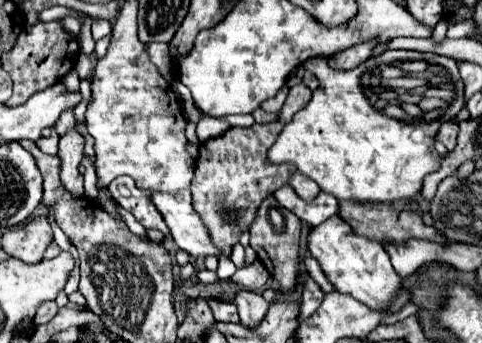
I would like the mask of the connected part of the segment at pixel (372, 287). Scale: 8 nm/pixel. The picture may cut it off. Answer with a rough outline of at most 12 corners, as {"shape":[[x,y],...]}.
{"shape":[[333,215],[307,247],[335,291],[373,311],[403,289],[379,243]]}

